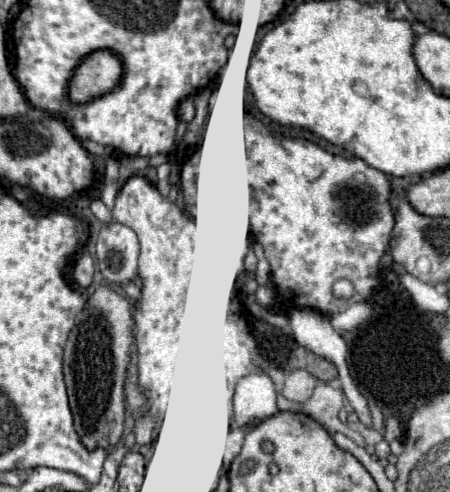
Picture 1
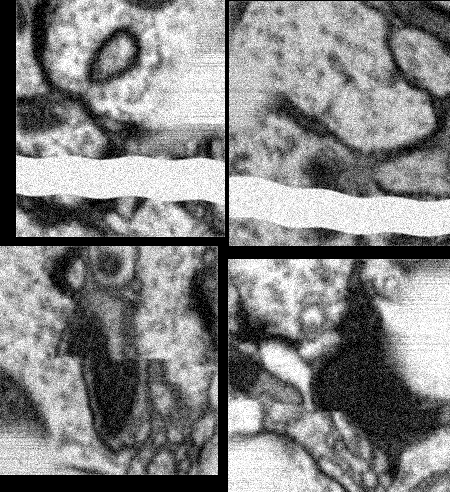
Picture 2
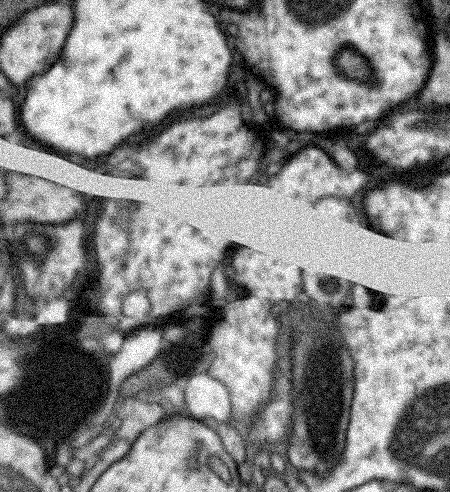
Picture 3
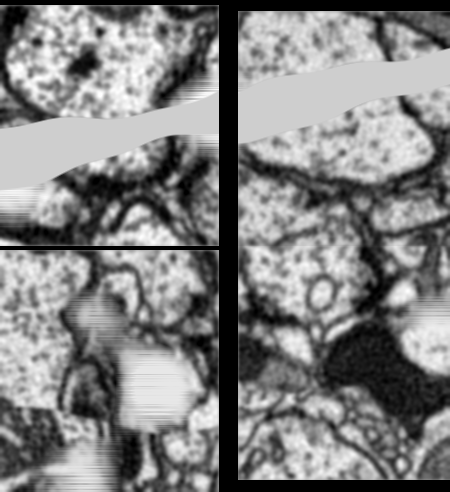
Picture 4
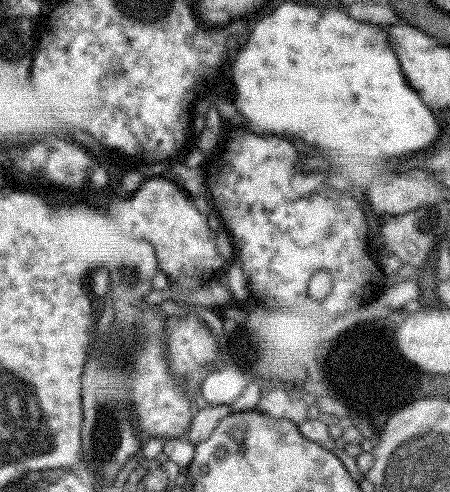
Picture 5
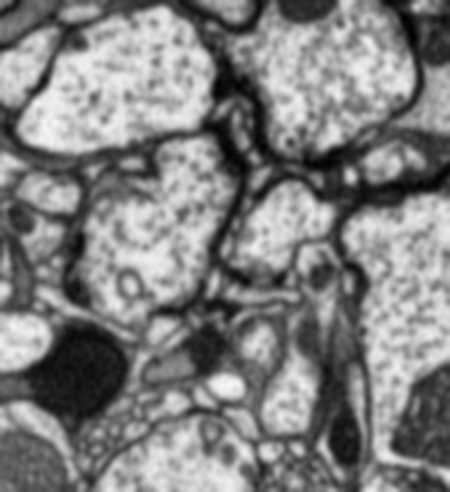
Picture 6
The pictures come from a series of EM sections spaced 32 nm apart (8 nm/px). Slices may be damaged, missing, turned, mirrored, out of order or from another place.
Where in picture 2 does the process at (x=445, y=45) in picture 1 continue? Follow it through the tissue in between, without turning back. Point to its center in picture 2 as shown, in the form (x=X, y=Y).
(x=428, y=65)

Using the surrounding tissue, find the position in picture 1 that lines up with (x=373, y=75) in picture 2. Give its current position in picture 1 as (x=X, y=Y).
(x=398, y=90)

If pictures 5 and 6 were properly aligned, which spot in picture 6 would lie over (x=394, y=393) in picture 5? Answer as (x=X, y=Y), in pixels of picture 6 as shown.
(x=55, y=393)

